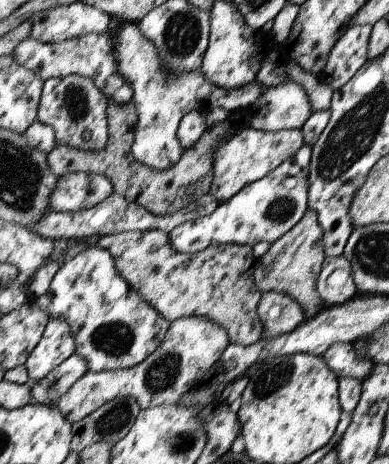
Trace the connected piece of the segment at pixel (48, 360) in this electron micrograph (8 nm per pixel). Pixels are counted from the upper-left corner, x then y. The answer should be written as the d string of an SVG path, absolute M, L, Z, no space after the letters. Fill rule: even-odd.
M62 318L49 319L42 339L24 364L29 377L27 384L37 384L44 379L55 367L74 355L75 348L70 325Z

